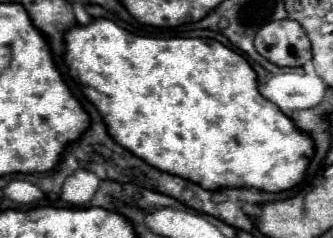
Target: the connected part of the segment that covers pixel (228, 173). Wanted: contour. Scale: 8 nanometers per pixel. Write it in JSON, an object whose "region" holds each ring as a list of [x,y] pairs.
{"region":[[[98,18],[88,26],[76,26],[68,30],[66,36],[66,56],[64,56],[68,68],[70,68],[70,76],[76,80],[76,84],[80,84],[84,96],[98,108],[98,112],[104,116],[106,126],[110,136],[124,148],[128,148],[134,156],[146,160],[148,164],[152,164],[154,168],[192,180],[194,184],[200,184],[202,188],[208,190],[220,190],[220,188],[256,188],[256,190],[264,190],[264,192],[284,192],[284,190],[292,190],[294,186],[298,186],[304,176],[306,170],[314,158],[314,140],[310,134],[302,132],[300,128],[296,128],[296,124],[292,122],[292,118],[288,118],[284,112],[280,112],[280,108],[276,108],[276,104],[272,104],[270,100],[264,100],[264,96],[260,96],[260,88],[258,88],[258,74],[252,70],[252,66],[242,58],[242,54],[226,48],[224,44],[216,42],[216,40],[204,40],[204,38],[144,38],[144,36],[136,36],[130,34],[128,30],[116,26],[112,20],[104,20]]]}

